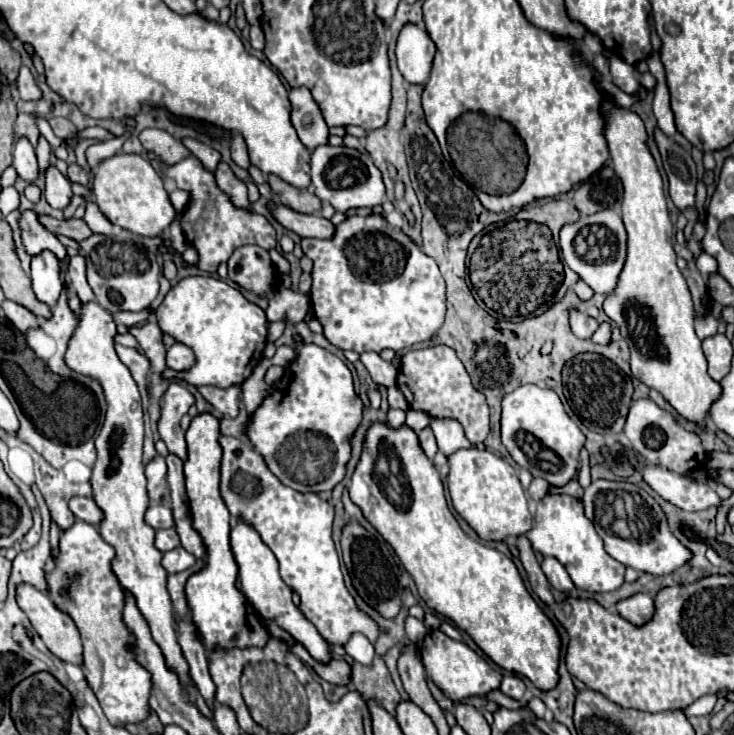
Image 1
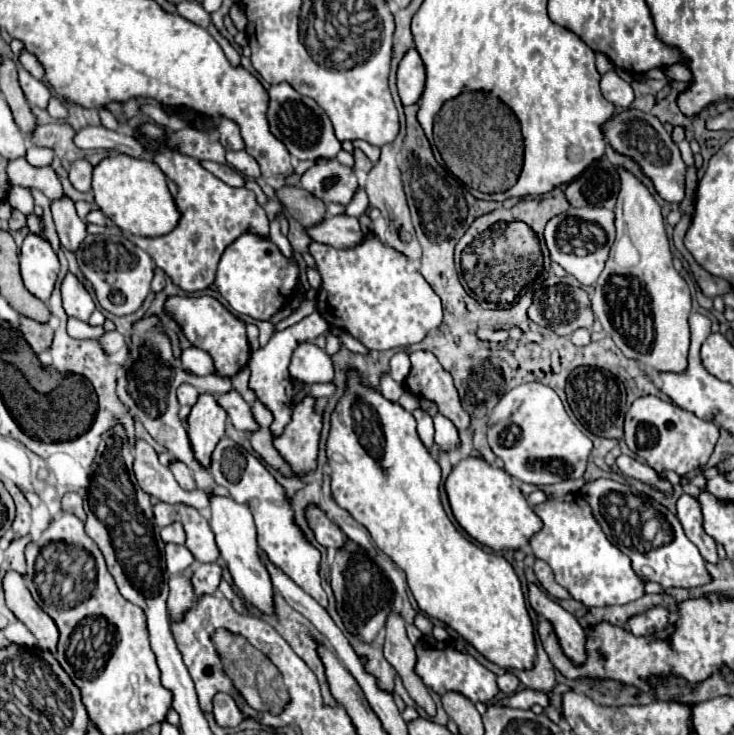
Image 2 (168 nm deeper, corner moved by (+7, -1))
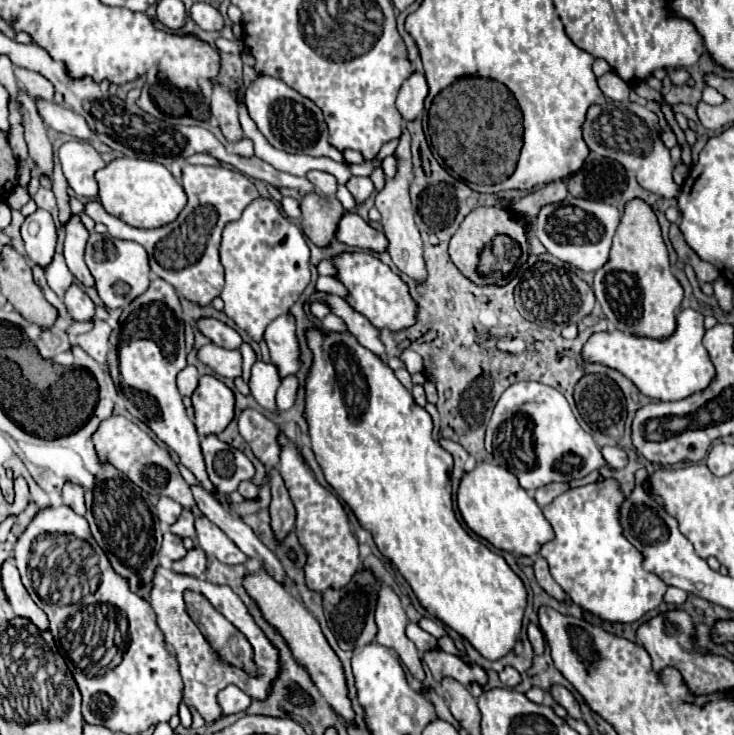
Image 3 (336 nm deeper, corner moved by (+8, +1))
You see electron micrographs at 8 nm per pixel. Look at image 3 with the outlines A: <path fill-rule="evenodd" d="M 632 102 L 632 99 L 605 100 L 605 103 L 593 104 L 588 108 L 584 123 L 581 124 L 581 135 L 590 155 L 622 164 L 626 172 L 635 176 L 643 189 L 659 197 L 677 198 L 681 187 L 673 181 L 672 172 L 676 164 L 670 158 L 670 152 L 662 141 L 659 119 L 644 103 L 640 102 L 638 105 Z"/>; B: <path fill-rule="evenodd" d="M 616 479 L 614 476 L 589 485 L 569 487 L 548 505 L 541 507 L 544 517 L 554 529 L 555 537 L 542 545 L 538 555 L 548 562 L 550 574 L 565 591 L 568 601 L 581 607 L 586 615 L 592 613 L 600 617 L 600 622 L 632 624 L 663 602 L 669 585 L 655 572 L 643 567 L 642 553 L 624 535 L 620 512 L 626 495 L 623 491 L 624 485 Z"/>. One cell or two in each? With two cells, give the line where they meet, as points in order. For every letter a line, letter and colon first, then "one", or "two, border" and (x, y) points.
A: one
B: one

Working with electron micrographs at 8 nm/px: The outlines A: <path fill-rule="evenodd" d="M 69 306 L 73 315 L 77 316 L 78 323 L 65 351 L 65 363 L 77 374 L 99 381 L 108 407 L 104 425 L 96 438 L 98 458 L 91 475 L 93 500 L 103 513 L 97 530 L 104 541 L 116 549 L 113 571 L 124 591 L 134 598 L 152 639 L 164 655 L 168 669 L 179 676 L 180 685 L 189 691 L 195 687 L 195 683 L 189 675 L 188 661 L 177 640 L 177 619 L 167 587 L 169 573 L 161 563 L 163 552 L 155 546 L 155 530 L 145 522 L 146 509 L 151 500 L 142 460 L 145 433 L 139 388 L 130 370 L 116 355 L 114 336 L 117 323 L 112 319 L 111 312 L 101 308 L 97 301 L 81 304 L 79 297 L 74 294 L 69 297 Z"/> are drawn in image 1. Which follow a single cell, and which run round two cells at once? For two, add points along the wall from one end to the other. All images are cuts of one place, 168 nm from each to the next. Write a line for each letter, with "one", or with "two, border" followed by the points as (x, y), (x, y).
A: one

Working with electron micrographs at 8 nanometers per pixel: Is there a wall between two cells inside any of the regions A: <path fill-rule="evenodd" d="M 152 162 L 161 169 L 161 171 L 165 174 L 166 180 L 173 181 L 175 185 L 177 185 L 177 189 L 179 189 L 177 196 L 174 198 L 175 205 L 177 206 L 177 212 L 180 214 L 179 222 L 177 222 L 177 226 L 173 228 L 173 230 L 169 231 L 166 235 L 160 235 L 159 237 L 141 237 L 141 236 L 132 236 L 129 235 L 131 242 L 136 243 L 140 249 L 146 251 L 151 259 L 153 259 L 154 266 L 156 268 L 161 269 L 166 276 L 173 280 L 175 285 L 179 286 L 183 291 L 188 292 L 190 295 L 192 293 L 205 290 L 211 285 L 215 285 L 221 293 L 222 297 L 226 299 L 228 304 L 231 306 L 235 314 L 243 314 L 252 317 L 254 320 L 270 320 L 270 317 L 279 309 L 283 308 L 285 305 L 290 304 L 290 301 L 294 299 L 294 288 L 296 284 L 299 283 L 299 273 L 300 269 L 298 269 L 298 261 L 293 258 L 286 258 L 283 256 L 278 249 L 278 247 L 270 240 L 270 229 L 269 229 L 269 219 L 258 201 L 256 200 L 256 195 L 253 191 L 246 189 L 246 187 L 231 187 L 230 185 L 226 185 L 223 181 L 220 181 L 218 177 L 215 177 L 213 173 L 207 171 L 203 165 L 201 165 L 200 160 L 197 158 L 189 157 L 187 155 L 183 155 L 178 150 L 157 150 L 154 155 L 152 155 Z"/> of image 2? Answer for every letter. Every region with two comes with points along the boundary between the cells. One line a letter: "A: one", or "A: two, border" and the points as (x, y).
A: two, border (269, 240), (250, 232), (241, 234), (222, 253), (215, 271), (213, 284)

